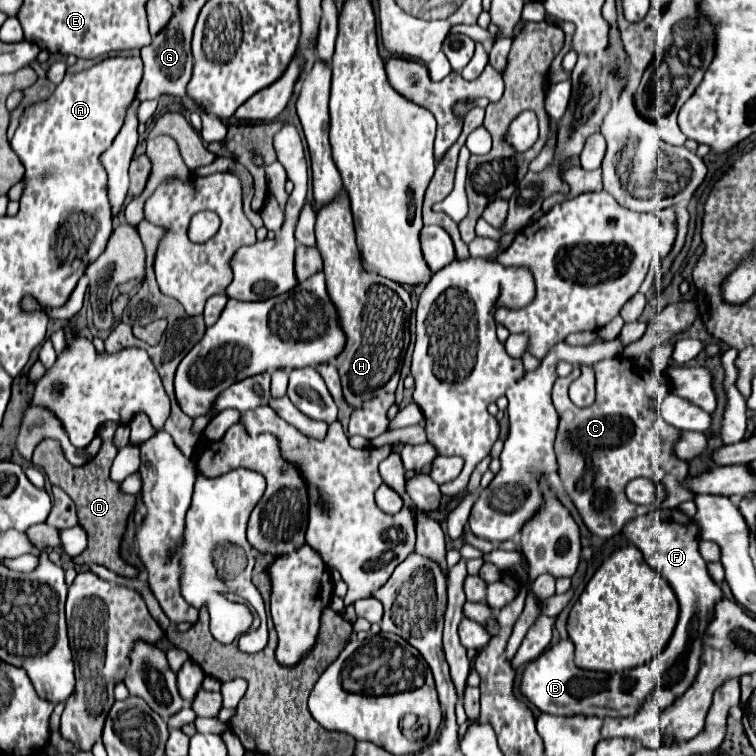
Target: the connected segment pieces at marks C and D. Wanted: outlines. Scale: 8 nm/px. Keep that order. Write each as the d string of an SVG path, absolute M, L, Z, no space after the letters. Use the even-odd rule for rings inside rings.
M613 357L605 359L593 365L595 377L597 377L597 387L595 387L595 403L591 407L575 407L567 395L567 389L571 381L575 381L581 375L581 369L575 367L567 377L561 377L553 385L553 405L559 415L559 427L557 427L557 437L555 437L555 455L557 455L557 473L563 483L565 493L569 499L575 503L585 527L597 535L597 537L613 537L617 535L623 525L639 515L645 515L649 511L655 511L659 507L663 509L675 509L679 503L693 499L691 491L683 487L683 479L689 475L689 467L685 461L677 459L673 449L671 449L671 433L665 431L661 435L661 429L657 425L659 413L653 404L661 404L670 393L670 383L667 376L663 375L658 383L647 383L648 381L635 373L635 365L629 359L623 357ZM635 477L647 477L653 483L663 483L667 489L667 497L663 501L655 501L651 505L635 505L625 497L625 485L635 479Z
M107 423L101 427L101 439L103 439L101 451L97 453L97 457L93 461L85 463L83 467L73 467L71 463L67 463L67 459L63 457L61 445L55 439L45 439L35 447L33 465L41 467L47 473L47 479L51 481L51 485L59 485L73 499L73 503L77 507L79 525L87 533L87 549L81 555L73 557L73 563L77 563L77 565L103 565L109 571L115 571L117 575L135 577L137 569L127 565L119 557L121 535L125 531L127 517L135 505L135 495L123 495L119 491L119 483L109 479L109 469L111 469L111 463L117 455L117 449L113 445L115 429L117 429L117 423Z

